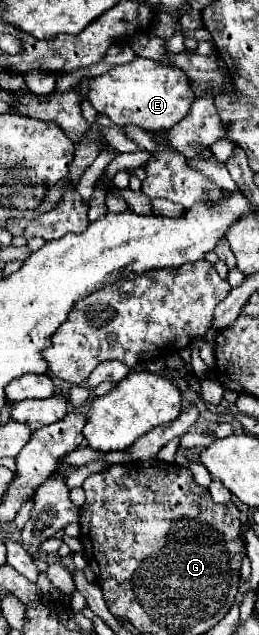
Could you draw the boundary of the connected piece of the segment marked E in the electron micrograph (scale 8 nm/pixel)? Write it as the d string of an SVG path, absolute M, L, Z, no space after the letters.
M135 58L133 62L111 68L107 74L93 78L85 96L97 112L107 114L113 124L137 124L145 130L169 130L179 124L195 102L195 90L191 78L177 66L165 66L149 58Z

